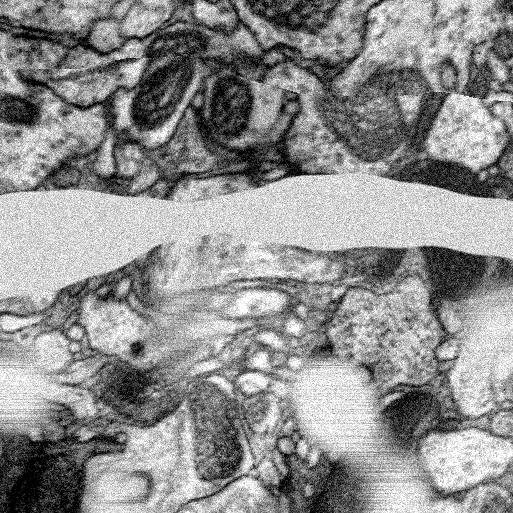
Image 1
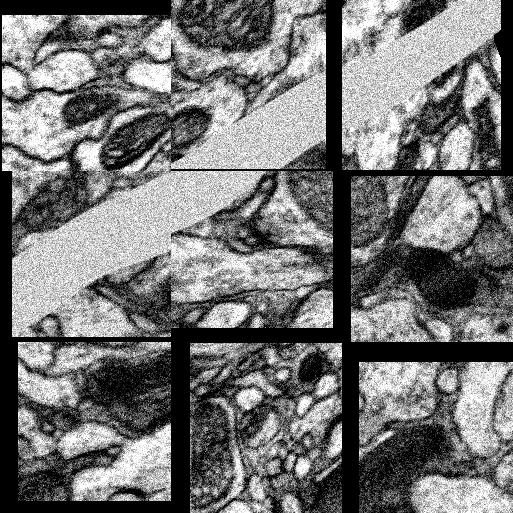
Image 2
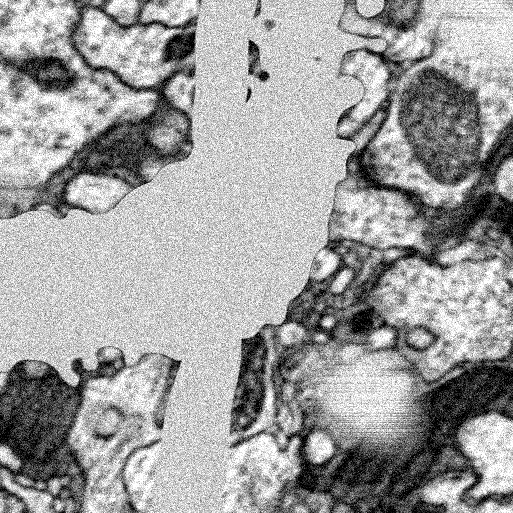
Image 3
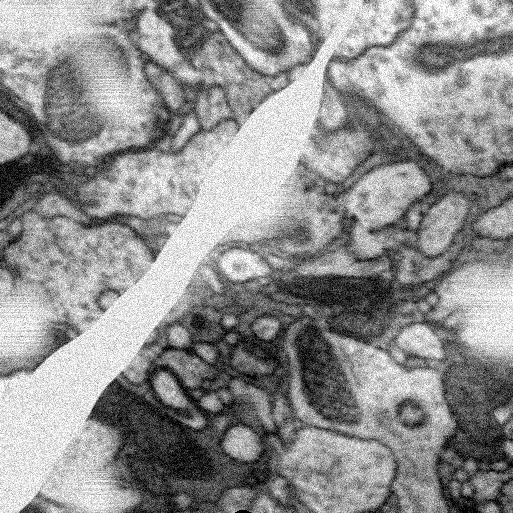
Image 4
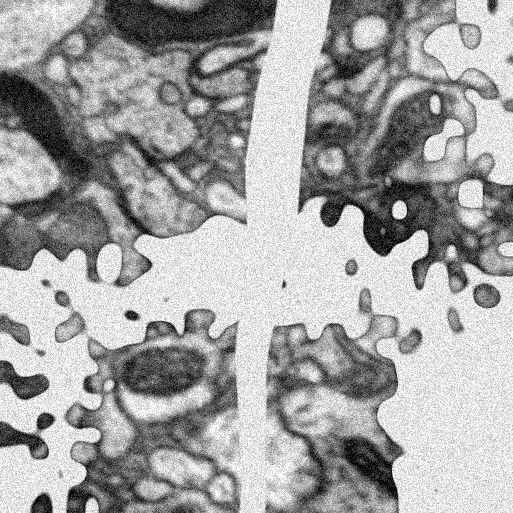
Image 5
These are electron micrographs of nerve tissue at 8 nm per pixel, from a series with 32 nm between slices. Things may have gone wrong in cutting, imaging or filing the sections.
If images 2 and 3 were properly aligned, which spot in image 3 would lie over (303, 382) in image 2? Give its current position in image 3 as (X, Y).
(351, 335)

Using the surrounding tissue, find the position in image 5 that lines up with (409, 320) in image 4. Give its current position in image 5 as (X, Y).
(452, 223)

